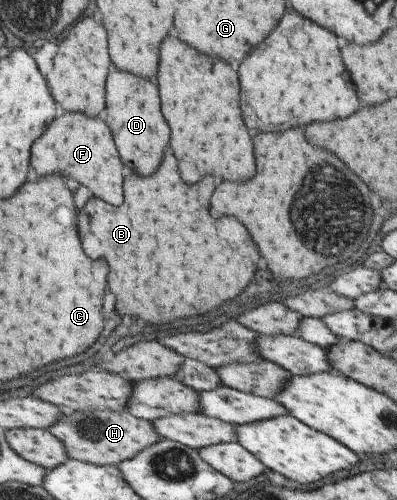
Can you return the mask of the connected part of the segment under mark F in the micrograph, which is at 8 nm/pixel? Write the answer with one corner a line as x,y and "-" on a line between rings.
62,114
50,124
46,134
34,142
30,162
40,176
60,172
64,178
74,178
78,184
86,186
96,198
102,198
108,204
120,206
124,202
124,168
118,158
112,134
102,120
94,120
84,114

